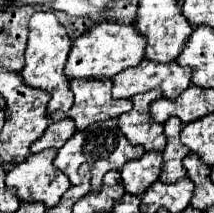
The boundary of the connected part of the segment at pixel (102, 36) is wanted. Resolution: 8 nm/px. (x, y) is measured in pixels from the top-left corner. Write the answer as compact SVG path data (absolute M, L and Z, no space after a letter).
M104 19L104 21L98 21L96 25L92 25L88 31L84 31L72 43L64 73L68 79L114 77L116 73L120 73L128 67L136 67L144 57L144 47L146 47L146 39L138 33L138 29L134 25L122 25L112 19Z

